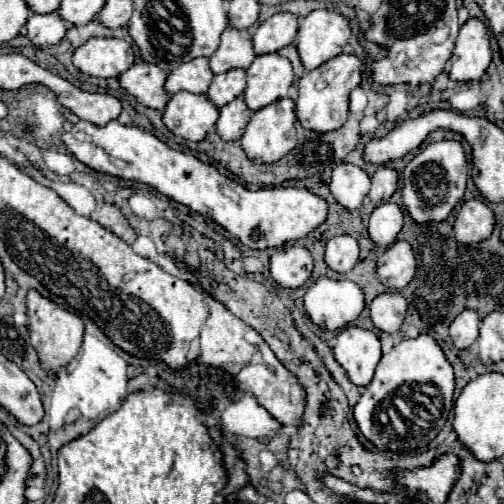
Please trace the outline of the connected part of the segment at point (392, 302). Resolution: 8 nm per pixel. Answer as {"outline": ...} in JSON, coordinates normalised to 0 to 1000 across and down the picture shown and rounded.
{"outline":[[[764,577],[736,601],[736,633],[748,653],[784,661],[796,653],[808,621],[808,597],[792,577]]]}

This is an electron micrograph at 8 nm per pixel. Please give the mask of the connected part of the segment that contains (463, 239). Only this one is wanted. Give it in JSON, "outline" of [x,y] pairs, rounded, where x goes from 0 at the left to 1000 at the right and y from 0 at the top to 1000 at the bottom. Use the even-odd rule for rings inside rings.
{"outline":[[[950,395],[923,399],[903,427],[899,462],[911,482],[950,482],[962,478],[982,446],[978,419]]]}

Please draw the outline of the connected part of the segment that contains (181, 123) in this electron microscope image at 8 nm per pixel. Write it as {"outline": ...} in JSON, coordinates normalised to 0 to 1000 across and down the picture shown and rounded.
{"outline":[[[359,181],[339,188],[323,240],[347,268],[375,280],[403,280],[415,260],[427,256],[435,232],[435,212],[407,188],[387,188]]]}

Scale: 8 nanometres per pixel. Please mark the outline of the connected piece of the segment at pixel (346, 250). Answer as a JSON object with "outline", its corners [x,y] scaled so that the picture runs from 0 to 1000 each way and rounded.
{"outline":[[[669,466],[657,470],[649,478],[645,490],[645,522],[669,538],[669,542],[685,542],[696,538],[700,526],[712,514],[712,482],[704,470],[696,466]]]}

